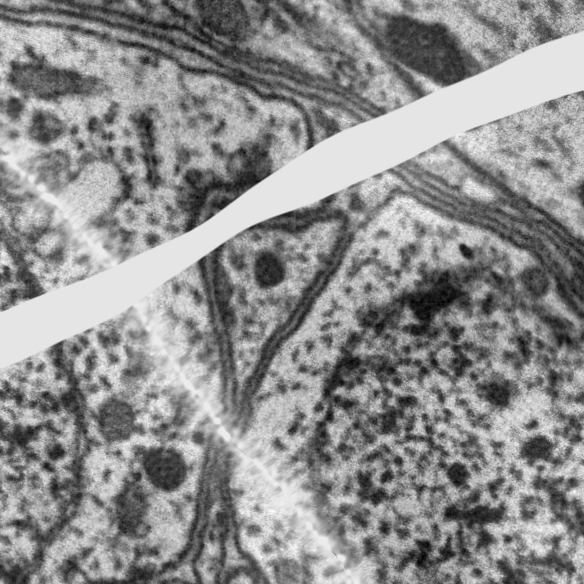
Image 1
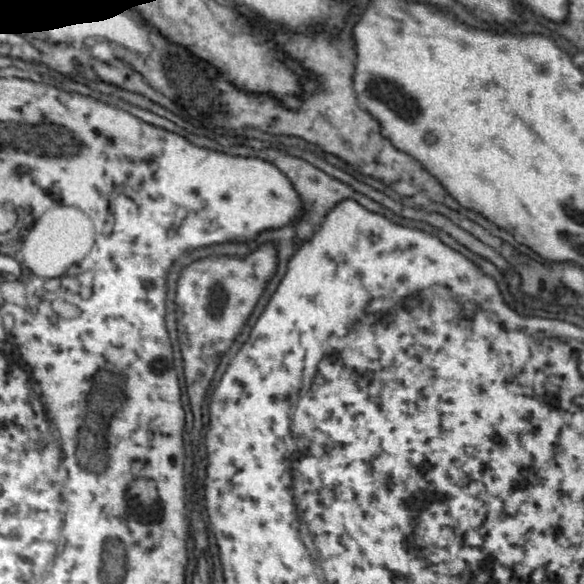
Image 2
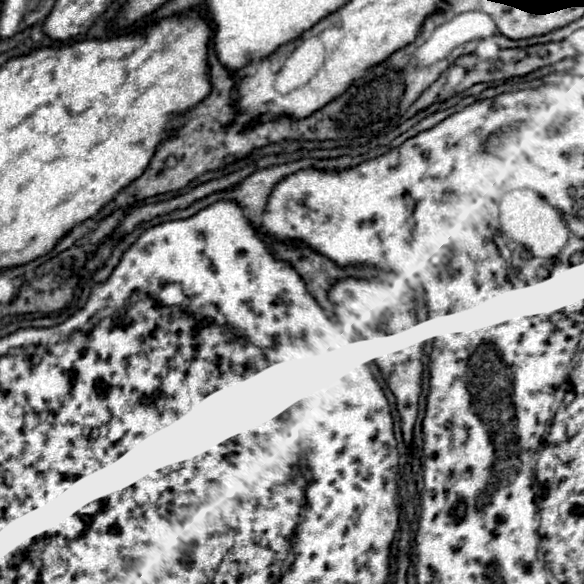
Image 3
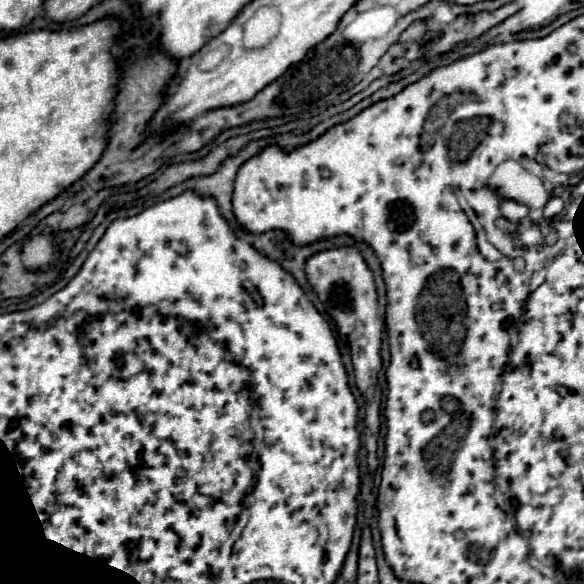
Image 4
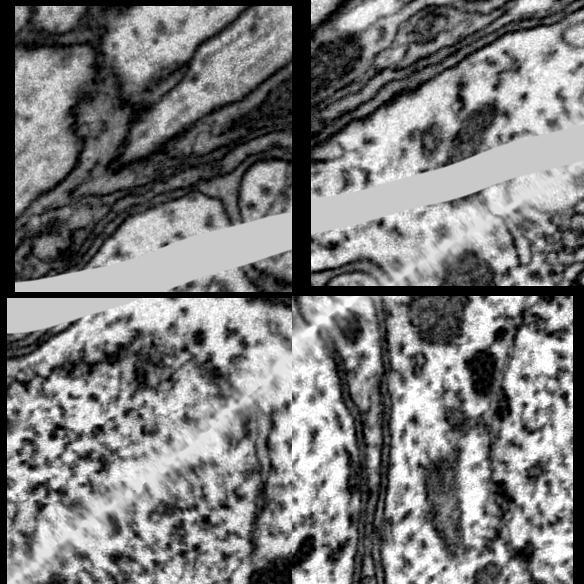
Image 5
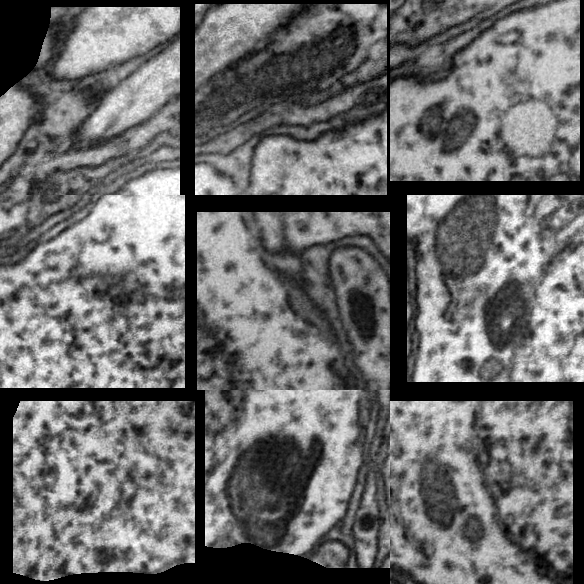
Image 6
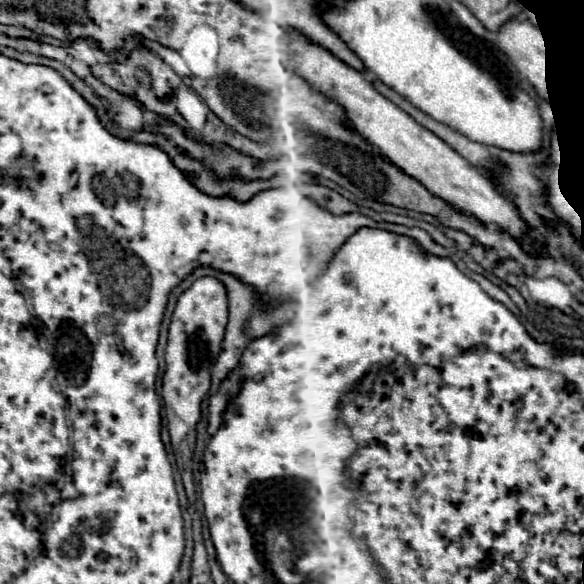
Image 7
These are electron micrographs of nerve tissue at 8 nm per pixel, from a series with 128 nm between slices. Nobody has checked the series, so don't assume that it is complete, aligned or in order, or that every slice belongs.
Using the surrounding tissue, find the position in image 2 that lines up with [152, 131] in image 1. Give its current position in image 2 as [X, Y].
[113, 181]

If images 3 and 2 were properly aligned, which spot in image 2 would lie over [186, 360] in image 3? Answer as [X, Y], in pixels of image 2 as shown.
[391, 371]

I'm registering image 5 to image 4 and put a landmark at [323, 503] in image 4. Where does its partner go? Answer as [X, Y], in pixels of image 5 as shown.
[324, 534]

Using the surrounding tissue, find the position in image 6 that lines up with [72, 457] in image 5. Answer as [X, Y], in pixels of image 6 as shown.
[60, 374]

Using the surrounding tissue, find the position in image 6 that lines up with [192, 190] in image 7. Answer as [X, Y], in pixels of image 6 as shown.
[370, 158]

